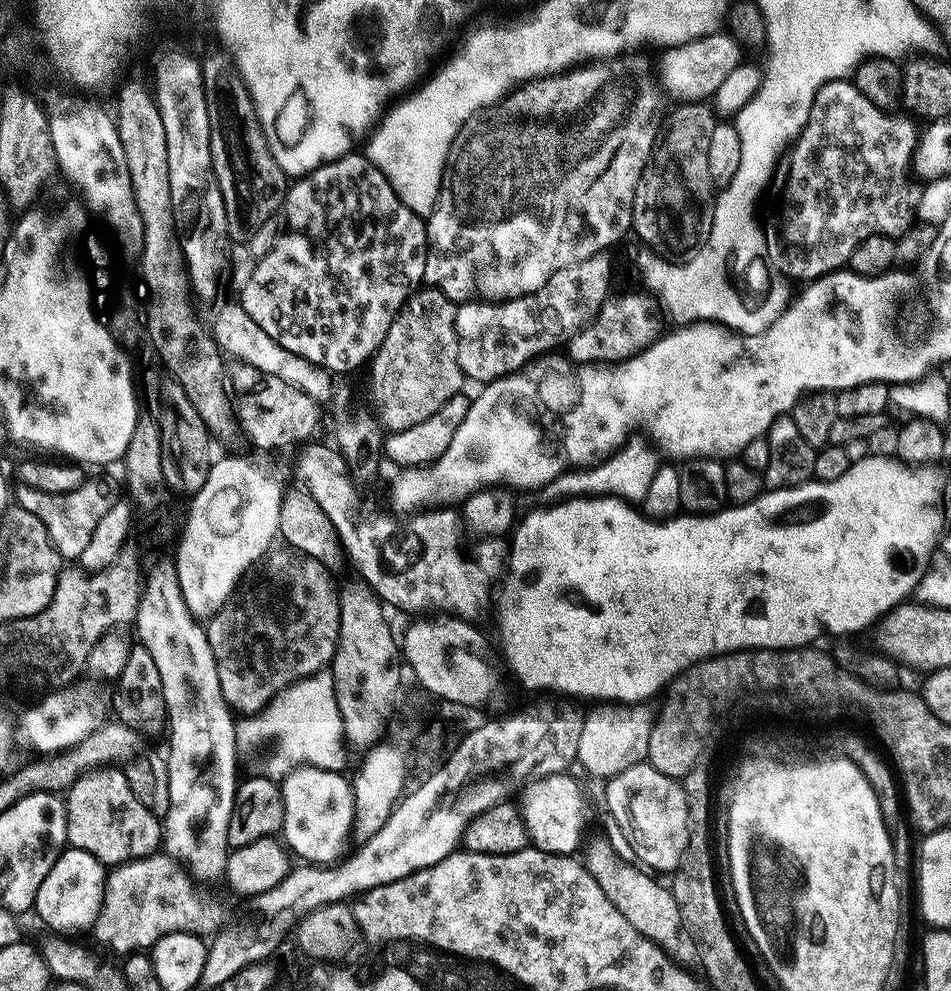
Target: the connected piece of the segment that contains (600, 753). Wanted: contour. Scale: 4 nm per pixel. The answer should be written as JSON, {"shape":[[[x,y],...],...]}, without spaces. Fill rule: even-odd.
{"shape":[[[610,706],[606,712],[598,712],[584,720],[578,739],[575,763],[584,767],[588,776],[597,776],[600,782],[607,782],[612,777],[622,774],[630,766],[641,763],[648,754],[648,739],[654,725],[654,716],[648,713],[644,706]]]}

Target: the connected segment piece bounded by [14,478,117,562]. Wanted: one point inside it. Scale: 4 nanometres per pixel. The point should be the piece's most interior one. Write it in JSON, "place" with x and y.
{"place":[70,519]}

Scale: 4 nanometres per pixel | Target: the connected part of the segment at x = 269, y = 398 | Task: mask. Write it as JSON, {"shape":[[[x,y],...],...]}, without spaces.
{"shape":[[[233,363],[227,369],[230,391],[234,397],[234,416],[238,421],[238,428],[248,435],[248,440],[256,448],[288,448],[291,444],[303,445],[311,441],[320,424],[321,405],[317,404],[314,398],[302,394],[294,386],[282,382],[282,378],[274,378],[262,370],[258,370],[249,364]]]}

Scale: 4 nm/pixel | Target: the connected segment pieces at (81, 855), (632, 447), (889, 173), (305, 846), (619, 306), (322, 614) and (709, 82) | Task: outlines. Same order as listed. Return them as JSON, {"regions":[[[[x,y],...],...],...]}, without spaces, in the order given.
{"regions":[[[[71,846],[65,847],[54,862],[54,866],[50,866],[50,874],[46,874],[46,878],[42,878],[42,886],[38,886],[34,913],[36,912],[37,918],[46,927],[53,928],[56,932],[72,932],[75,928],[87,929],[100,913],[100,902],[104,896],[105,879],[106,868],[105,865],[101,864],[100,860],[94,858],[86,850],[78,850]]],[[[632,438],[623,446],[616,449],[611,456],[607,457],[603,462],[596,462],[591,466],[577,468],[563,472],[558,478],[554,478],[549,484],[545,484],[542,492],[548,498],[575,498],[577,496],[615,496],[619,499],[629,502],[642,502],[646,498],[646,490],[650,487],[650,478],[654,478],[656,469],[660,467],[662,460],[658,455],[657,449],[651,443],[647,444],[644,440],[636,440]]],[[[830,80],[818,90],[818,94],[810,106],[810,118],[787,153],[787,156],[789,155],[788,177],[784,180],[784,201],[780,204],[780,236],[784,239],[785,246],[792,248],[793,252],[793,256],[788,260],[786,272],[793,281],[811,282],[817,280],[819,276],[828,276],[831,272],[839,272],[851,261],[854,250],[865,240],[866,236],[890,236],[895,238],[903,235],[912,223],[915,223],[922,188],[919,183],[916,185],[908,177],[908,171],[912,168],[912,156],[914,160],[918,152],[918,130],[916,134],[916,128],[911,124],[913,121],[907,115],[891,116],[890,113],[891,111],[882,109],[874,102],[870,102],[870,98],[866,98],[866,94],[862,94],[856,89],[855,84],[848,80]]],[[[295,767],[282,780],[280,793],[284,803],[284,826],[282,840],[293,857],[301,856],[301,861],[309,865],[335,865],[349,851],[348,839],[353,839],[356,822],[356,799],[352,793],[349,777],[339,772],[326,772],[312,767]]],[[[628,292],[625,296],[611,295],[598,310],[598,314],[578,334],[574,334],[566,345],[566,351],[576,366],[611,366],[639,356],[648,347],[653,347],[661,337],[660,306],[648,294],[639,296]]],[[[287,546],[281,549],[281,552],[269,551],[251,573],[252,580],[250,576],[239,587],[238,594],[232,596],[231,605],[238,606],[238,611],[231,611],[229,605],[224,605],[206,624],[210,650],[214,650],[214,662],[218,666],[222,698],[226,698],[233,713],[244,718],[263,711],[292,684],[323,673],[336,653],[340,633],[340,593],[337,581],[332,581],[333,573],[322,566],[318,558],[310,558]]],[[[721,30],[686,42],[677,48],[667,49],[663,53],[661,64],[659,61],[658,74],[663,83],[666,86],[668,84],[679,97],[679,101],[704,102],[715,97],[718,86],[722,86],[723,80],[730,78],[739,69],[736,67],[740,64],[740,50],[742,50],[742,44],[739,40],[727,31]]]]}

